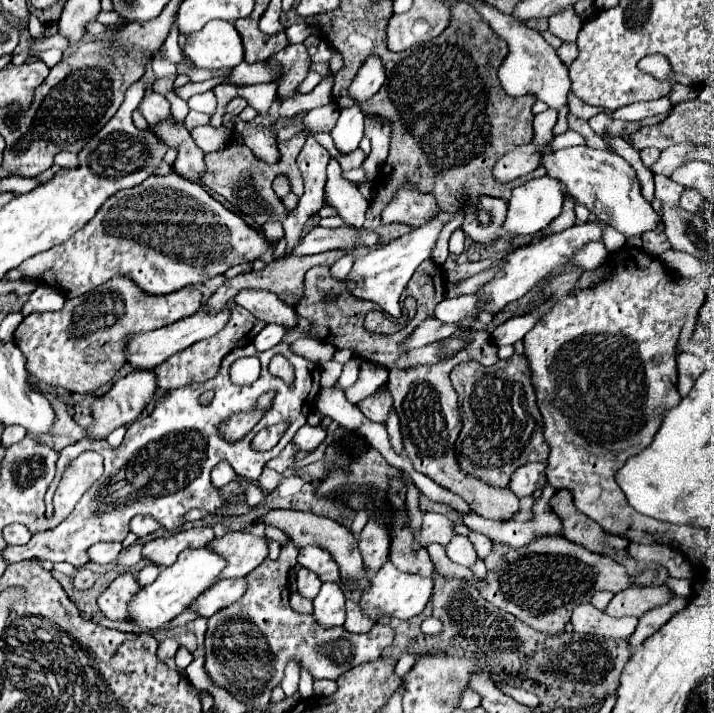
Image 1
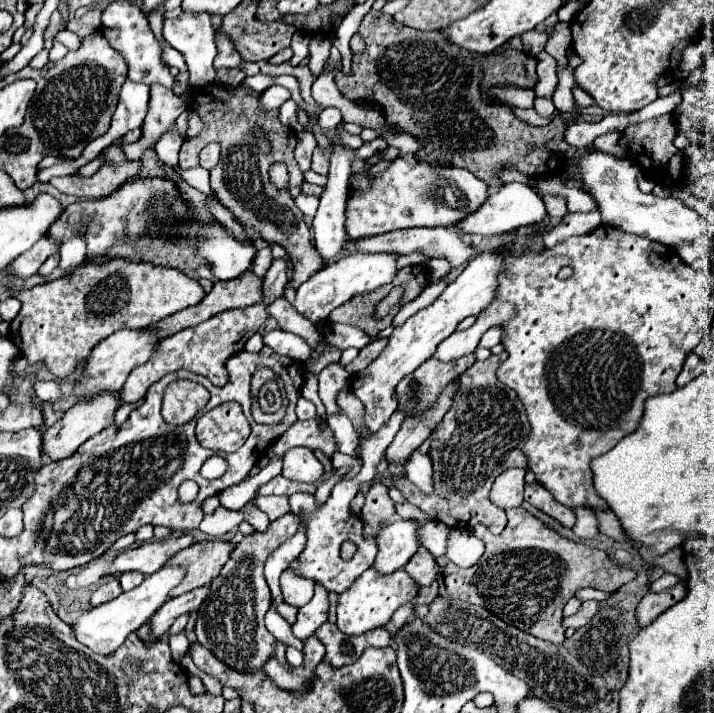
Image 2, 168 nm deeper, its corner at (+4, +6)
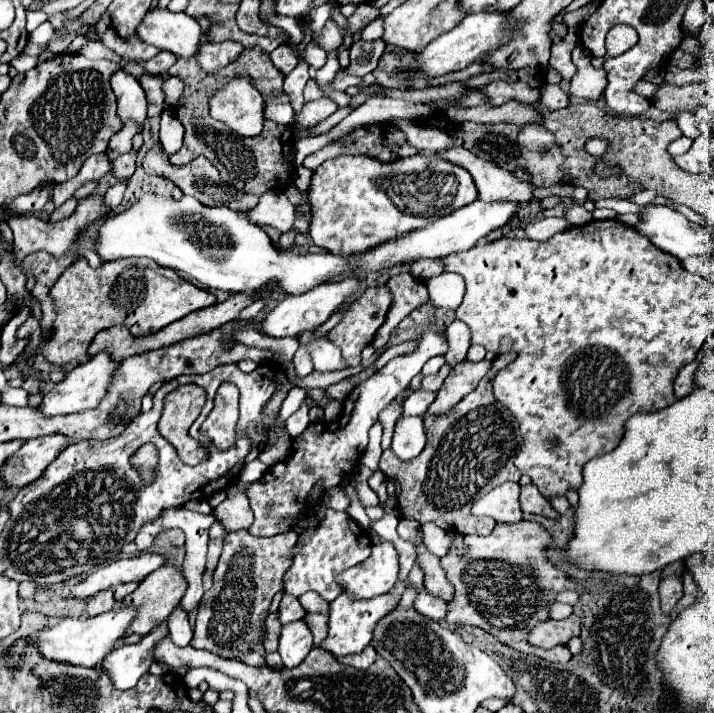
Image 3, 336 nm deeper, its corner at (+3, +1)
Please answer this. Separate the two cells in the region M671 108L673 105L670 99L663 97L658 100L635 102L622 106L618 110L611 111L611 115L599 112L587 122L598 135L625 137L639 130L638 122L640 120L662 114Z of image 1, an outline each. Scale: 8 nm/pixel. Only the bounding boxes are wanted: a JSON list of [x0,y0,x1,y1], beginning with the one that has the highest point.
[[611,97,673,122],[587,112,639,137]]

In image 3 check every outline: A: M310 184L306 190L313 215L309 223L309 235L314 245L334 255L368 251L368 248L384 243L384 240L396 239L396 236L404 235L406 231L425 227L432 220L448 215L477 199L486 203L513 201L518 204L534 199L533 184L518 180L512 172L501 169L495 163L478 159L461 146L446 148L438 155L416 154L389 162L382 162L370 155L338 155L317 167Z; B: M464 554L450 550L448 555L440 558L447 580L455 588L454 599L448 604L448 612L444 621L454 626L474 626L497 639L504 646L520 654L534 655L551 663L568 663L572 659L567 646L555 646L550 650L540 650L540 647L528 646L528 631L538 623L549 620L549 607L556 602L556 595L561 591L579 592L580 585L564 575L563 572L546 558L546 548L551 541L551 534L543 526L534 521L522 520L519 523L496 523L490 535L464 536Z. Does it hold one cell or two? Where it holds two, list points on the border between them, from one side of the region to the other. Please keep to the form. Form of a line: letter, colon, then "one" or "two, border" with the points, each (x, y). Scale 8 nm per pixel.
A: two, border (437, 156), (446, 157), (462, 166), (468, 172), (475, 184), (478, 198)
B: one

